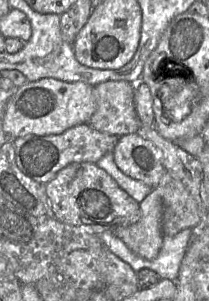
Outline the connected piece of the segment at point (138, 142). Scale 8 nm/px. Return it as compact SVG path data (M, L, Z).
M139 132L123 135L113 152L115 163L124 174L153 189L158 186L165 172L163 156L150 140Z

